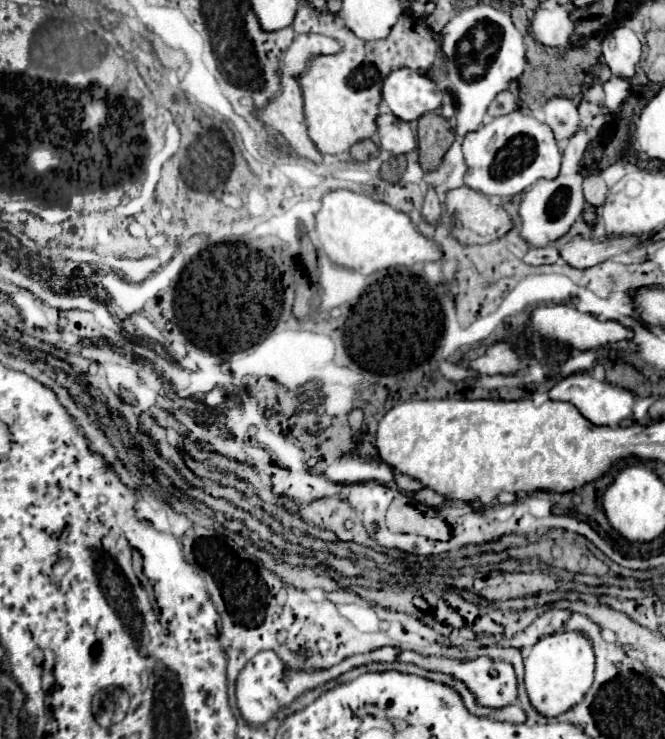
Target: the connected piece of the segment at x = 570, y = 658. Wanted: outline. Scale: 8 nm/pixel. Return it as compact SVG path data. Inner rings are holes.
M554 633L540 639L526 653L524 685L532 707L544 717L558 717L578 705L594 681L594 653L582 633Z

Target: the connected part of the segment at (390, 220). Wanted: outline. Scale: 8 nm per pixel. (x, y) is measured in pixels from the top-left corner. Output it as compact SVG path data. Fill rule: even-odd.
M348 189L330 191L324 197L322 209L316 215L316 233L324 253L334 265L360 271L362 275L398 265L410 267L414 263L438 261L442 257L440 247L432 239L420 235L408 215Z

